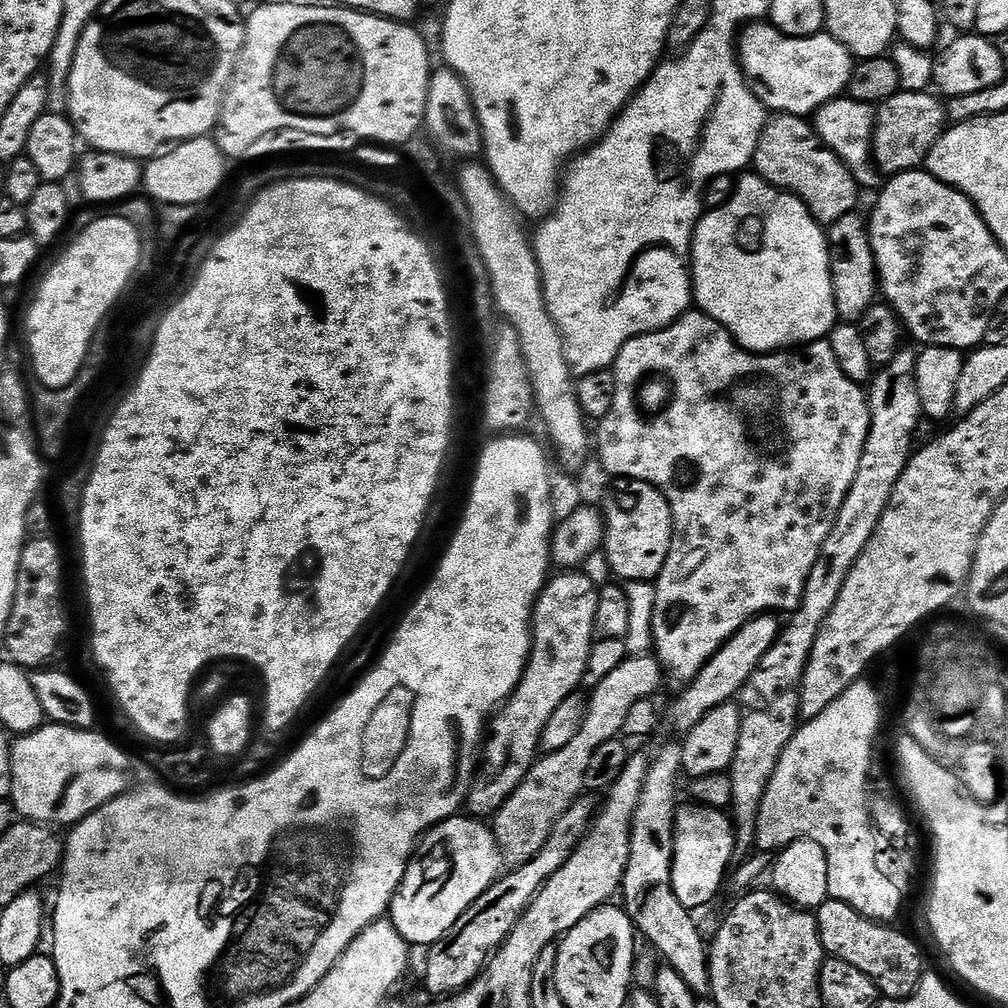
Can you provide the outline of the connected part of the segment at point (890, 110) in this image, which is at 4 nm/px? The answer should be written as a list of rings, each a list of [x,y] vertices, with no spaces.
[[[901,90],[894,94],[894,98],[886,98],[886,102],[876,108],[876,125],[872,135],[872,159],[877,169],[888,178],[919,169],[927,161],[934,142],[938,142],[948,123],[945,101],[931,91]]]

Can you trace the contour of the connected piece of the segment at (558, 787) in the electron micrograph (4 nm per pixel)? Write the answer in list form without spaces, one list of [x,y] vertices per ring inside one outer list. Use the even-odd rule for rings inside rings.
[[[649,654],[629,656],[622,666],[618,666],[618,670],[610,670],[610,674],[606,674],[606,678],[593,687],[596,689],[588,700],[588,713],[582,722],[582,730],[578,730],[577,736],[567,746],[562,746],[562,750],[541,755],[512,797],[496,811],[496,841],[500,847],[501,861],[509,869],[530,862],[530,858],[534,858],[534,854],[546,846],[546,838],[550,838],[554,822],[562,818],[566,810],[570,810],[574,801],[581,799],[585,791],[584,775],[598,746],[617,739],[624,731],[626,714],[630,714],[637,702],[653,699],[663,684],[666,684],[666,673],[655,655]]]

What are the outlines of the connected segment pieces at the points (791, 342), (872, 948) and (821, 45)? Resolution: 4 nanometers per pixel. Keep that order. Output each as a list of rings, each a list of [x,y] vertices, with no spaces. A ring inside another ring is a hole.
[[[755,174],[741,175],[736,180],[736,189],[728,201],[721,208],[705,211],[700,217],[700,223],[694,229],[690,271],[692,274],[695,307],[710,318],[717,320],[747,352],[767,354],[770,352],[796,350],[801,346],[813,344],[815,340],[823,340],[838,323],[836,307],[834,306],[832,271],[830,270],[828,250],[828,238],[825,229],[808,213],[806,206],[797,196],[791,196],[789,192],[782,192],[780,189],[775,188],[774,185],[767,184],[761,176]]]
[[[829,898],[815,909],[816,925],[822,938],[825,953],[831,959],[850,962],[862,974],[870,977],[880,988],[881,997],[890,1000],[907,1000],[920,985],[920,977],[926,971],[920,948],[904,932],[884,922],[877,922],[858,914],[846,902]]]
[[[749,22],[743,25],[738,36],[738,59],[752,85],[753,94],[763,102],[765,108],[776,114],[785,112],[805,118],[811,117],[826,102],[845,95],[854,67],[854,57],[833,36],[787,36],[771,22]]]

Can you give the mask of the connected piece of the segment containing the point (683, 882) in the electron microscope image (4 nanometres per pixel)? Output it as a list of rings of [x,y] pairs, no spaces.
[[[681,807],[676,814],[672,885],[674,894],[678,894],[678,902],[682,902],[684,908],[697,910],[706,907],[719,894],[723,884],[725,887],[732,864],[736,833],[731,819],[723,811],[691,807]]]

